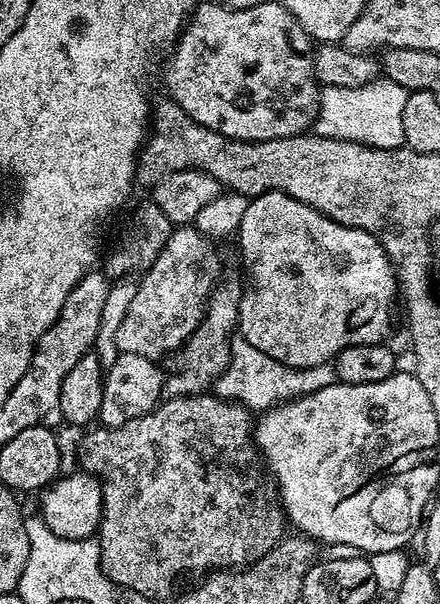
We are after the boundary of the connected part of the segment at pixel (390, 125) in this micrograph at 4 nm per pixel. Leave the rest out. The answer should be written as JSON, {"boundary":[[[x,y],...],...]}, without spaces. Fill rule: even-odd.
{"boundary":[[[378,79],[363,86],[326,87],[320,92],[318,115],[313,131],[323,138],[339,138],[376,147],[394,148],[403,145],[402,112],[408,90],[400,84]]]}

